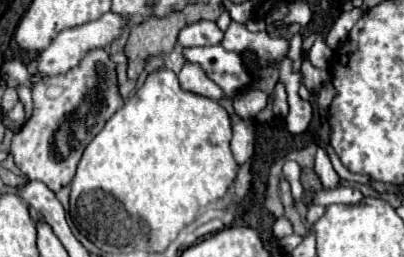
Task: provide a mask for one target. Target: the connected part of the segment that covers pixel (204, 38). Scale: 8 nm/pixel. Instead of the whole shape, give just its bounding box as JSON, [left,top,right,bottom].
[179,21,223,47]

